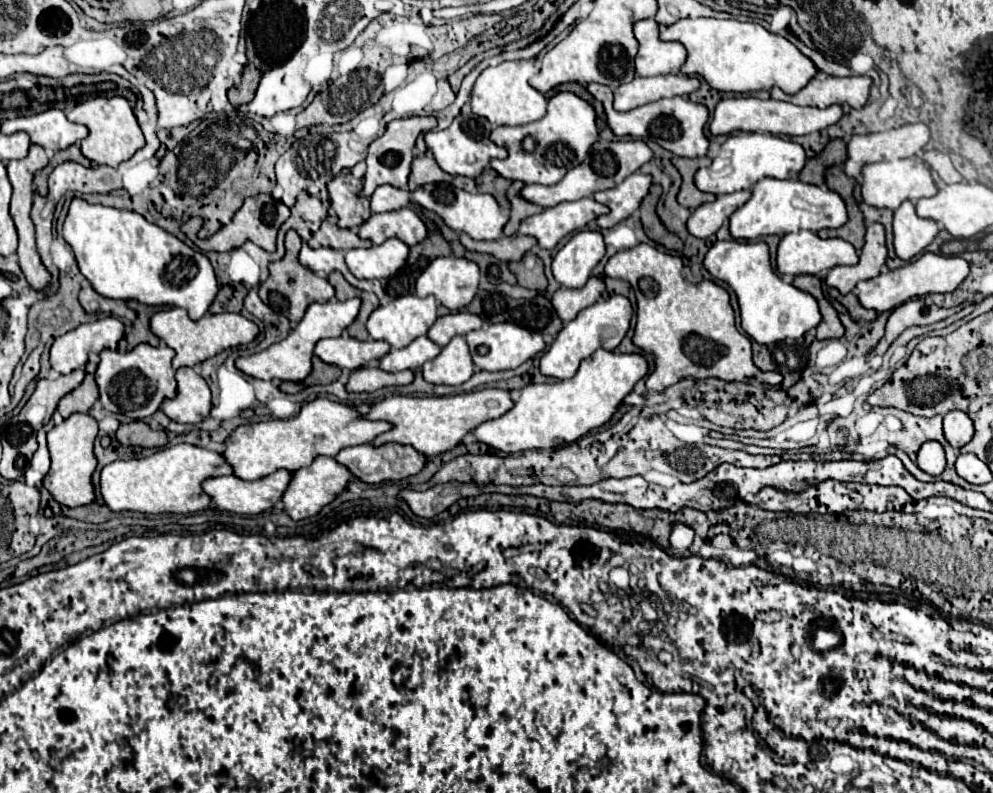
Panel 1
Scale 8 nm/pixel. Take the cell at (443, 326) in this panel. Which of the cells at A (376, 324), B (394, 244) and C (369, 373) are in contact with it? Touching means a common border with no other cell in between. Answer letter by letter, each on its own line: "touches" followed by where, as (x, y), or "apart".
A: touches (431, 326)
B: apart
C: apart

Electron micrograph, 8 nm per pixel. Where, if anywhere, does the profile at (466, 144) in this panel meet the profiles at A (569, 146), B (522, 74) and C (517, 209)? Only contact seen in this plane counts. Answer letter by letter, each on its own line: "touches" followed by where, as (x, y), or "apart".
A: touches (498, 145)
B: touches (479, 115)
C: apart

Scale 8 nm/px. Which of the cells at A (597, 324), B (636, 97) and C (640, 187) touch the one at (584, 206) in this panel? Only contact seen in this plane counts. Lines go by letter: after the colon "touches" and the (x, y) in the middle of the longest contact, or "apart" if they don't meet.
A: apart
B: apart
C: touches (601, 204)

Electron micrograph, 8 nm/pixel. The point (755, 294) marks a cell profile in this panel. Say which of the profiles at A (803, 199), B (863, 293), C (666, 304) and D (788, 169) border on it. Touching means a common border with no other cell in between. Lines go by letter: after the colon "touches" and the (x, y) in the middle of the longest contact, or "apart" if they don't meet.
A: touches (747, 239)
B: apart
C: touches (748, 335)
D: apart

